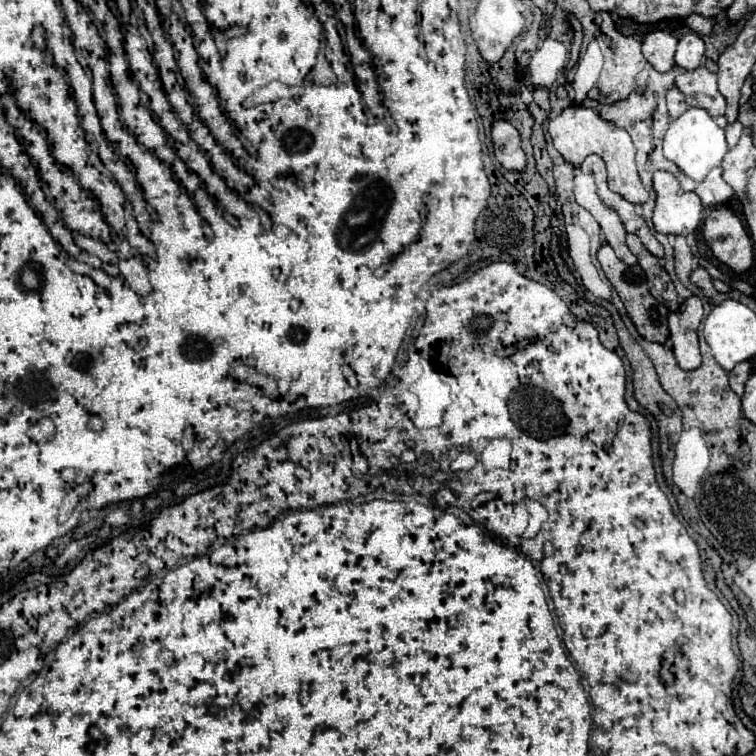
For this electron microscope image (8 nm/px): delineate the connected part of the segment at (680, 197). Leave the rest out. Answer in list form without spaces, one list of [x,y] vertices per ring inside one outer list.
[[[654,172],[654,230],[662,234],[692,234],[702,220],[702,202],[694,192],[682,192],[670,172]]]

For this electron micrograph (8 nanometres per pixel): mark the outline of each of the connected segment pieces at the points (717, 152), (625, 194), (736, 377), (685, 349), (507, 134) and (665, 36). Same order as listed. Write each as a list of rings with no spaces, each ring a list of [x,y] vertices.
[[[688,108],[680,118],[676,118],[670,124],[664,136],[664,156],[670,162],[674,162],[694,182],[702,182],[712,168],[720,166],[726,152],[728,152],[728,144],[724,138],[724,130],[716,126],[712,116],[702,108]]]
[[[570,106],[560,116],[550,120],[548,132],[552,136],[554,148],[562,154],[562,158],[566,162],[570,162],[572,166],[580,166],[586,156],[598,154],[606,162],[610,190],[614,190],[616,194],[620,194],[622,198],[626,198],[628,202],[632,202],[636,206],[640,206],[640,204],[644,204],[648,200],[648,192],[644,190],[644,186],[640,182],[640,176],[636,172],[636,166],[634,166],[636,148],[634,148],[634,144],[632,144],[632,140],[630,140],[626,130],[604,122],[598,116],[598,112],[592,110],[592,108]]]
[[[740,362],[738,366],[734,366],[734,370],[728,372],[728,380],[730,380],[730,388],[742,396],[744,394],[744,382],[748,380],[748,374],[750,372],[750,364],[748,362]]]
[[[690,296],[678,312],[668,316],[670,342],[676,356],[676,362],[682,370],[696,370],[702,362],[698,350],[698,324],[702,320],[702,302],[696,296]]]
[[[496,120],[492,124],[492,144],[494,144],[494,156],[506,170],[524,170],[526,158],[520,148],[520,134],[518,130],[506,122]]]
[[[656,30],[650,32],[642,42],[642,54],[658,72],[668,72],[674,66],[676,44],[678,40],[672,34]]]

